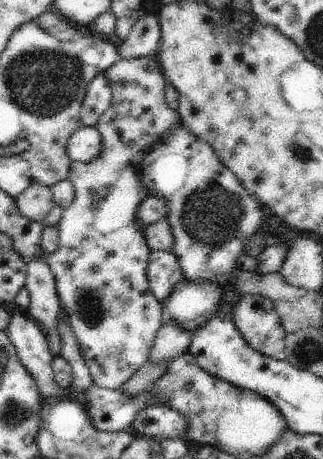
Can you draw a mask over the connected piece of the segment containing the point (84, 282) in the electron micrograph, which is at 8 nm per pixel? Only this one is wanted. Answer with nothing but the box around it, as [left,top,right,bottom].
[47,56,181,390]

